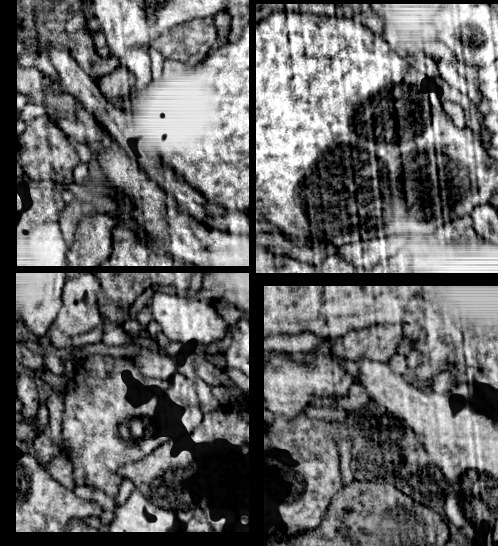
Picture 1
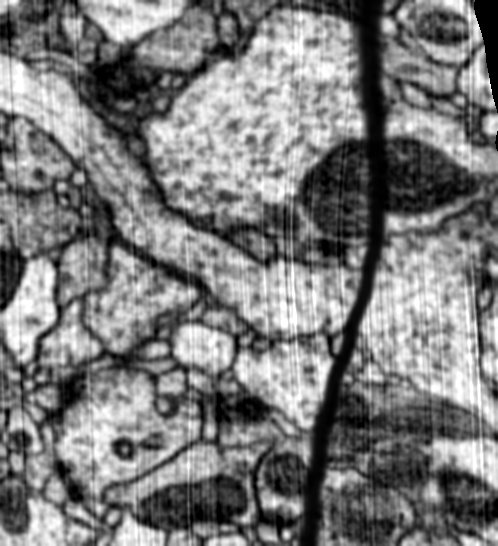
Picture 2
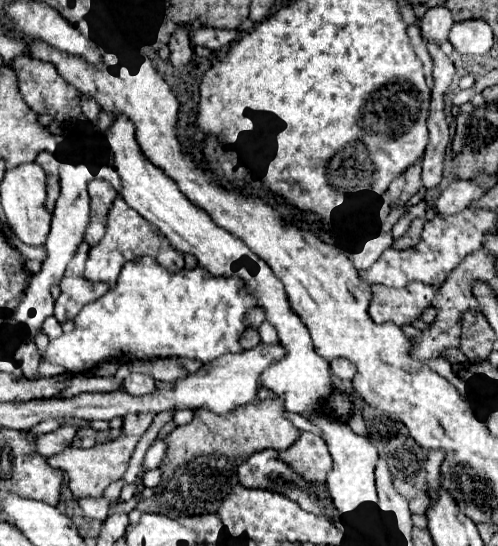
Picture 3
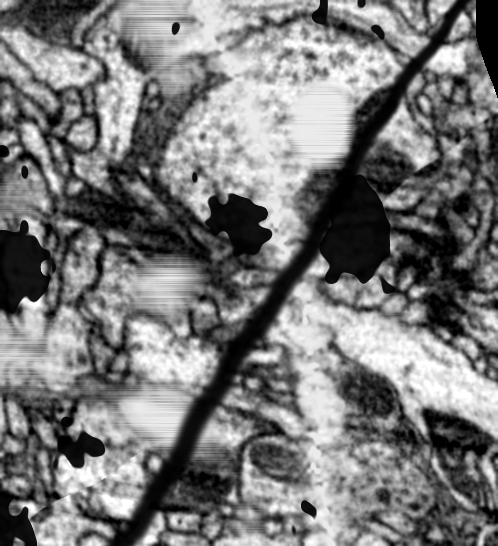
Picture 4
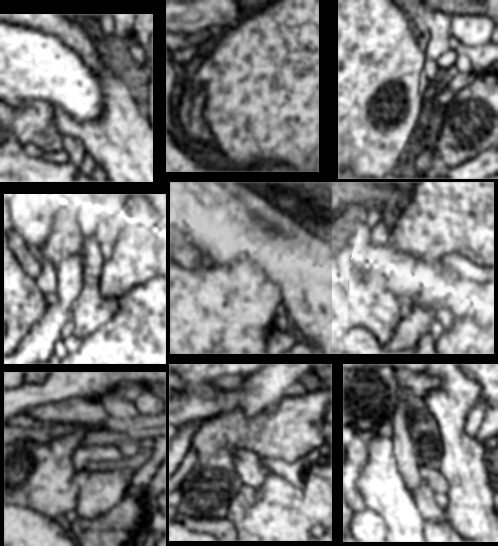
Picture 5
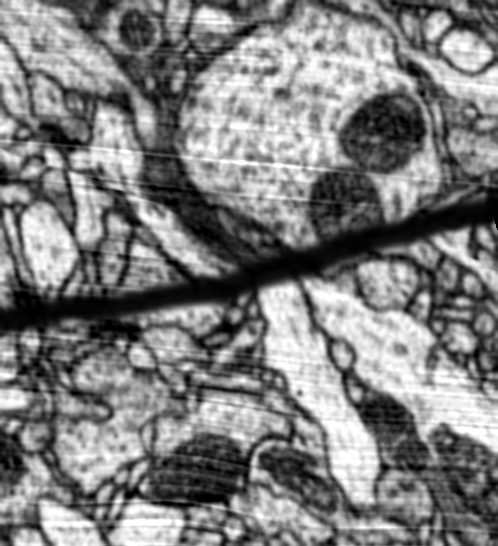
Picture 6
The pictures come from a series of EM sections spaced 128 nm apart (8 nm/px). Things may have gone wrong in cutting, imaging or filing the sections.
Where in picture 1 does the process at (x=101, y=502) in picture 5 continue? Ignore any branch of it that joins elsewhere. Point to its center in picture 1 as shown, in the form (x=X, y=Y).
(x=106, y=392)

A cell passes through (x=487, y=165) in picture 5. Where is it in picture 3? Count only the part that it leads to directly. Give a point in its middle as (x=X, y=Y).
(x=455, y=199)

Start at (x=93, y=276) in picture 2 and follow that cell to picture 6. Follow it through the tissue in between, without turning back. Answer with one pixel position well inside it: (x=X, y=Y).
(x=111, y=258)

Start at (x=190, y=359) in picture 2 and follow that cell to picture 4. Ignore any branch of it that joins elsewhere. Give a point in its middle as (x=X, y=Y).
(x=194, y=366)

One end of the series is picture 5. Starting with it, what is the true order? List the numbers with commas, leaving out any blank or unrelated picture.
5, 3, 6, 4, 1, 2

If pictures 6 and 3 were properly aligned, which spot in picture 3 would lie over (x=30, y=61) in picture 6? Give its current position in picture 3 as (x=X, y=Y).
(x=36, y=50)

